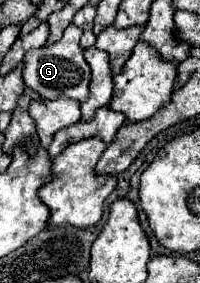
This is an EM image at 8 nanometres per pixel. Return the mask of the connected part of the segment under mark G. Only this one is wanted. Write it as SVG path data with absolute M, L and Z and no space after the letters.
M70 24L70 26L64 30L64 36L62 36L56 44L52 44L52 46L42 46L42 48L38 48L38 50L34 50L34 52L26 52L26 56L24 56L24 74L22 74L22 78L24 78L24 84L26 84L28 88L32 88L34 92L40 94L40 98L44 98L44 100L56 100L56 98L66 96L66 98L72 98L72 100L76 100L76 102L84 102L84 100L88 98L90 66L86 64L84 52L82 52L80 46L78 46L80 36L82 36L82 30L76 28L74 24Z

